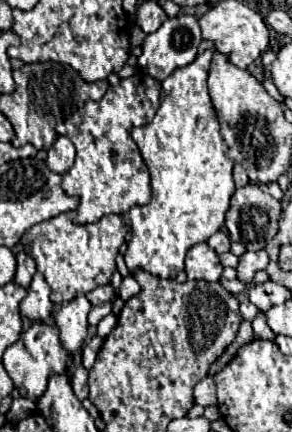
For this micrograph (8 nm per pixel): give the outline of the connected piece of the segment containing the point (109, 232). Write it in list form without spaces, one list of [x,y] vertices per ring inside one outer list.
[[[61,213],[53,219],[33,225],[23,237],[21,245],[27,255],[37,263],[37,271],[45,275],[51,287],[53,303],[69,303],[77,295],[85,295],[95,287],[109,285],[115,273],[115,257],[125,243],[127,227],[121,215],[105,215],[91,225],[75,225],[73,213]]]

